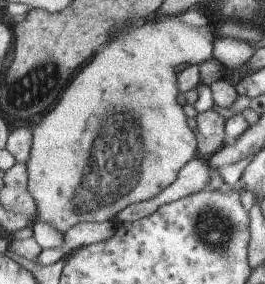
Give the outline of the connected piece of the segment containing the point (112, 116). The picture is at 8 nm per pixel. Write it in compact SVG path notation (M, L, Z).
M179 16L161 17L157 21L152 20L136 29L131 29L130 25L127 25L118 31L114 30L110 44L106 45L106 48L97 57L94 57L92 62L86 63L86 66L82 67L82 72L74 78L75 82L71 82L70 86L67 86L66 92L60 97L54 108L41 118L41 122L33 130L33 149L26 163L29 172L29 191L36 199L38 207L37 220L56 227L67 237L69 230L78 223L103 223L110 221L114 214L117 215L121 210L134 203L151 204L152 200L163 190L174 184L182 168L195 158L196 148L198 148L198 140L194 136L194 130L188 126L189 116L185 113L185 107L178 102L178 96L180 96L180 90L176 84L178 72L192 64L202 66L214 58L214 43L215 36L212 26L190 26L183 23Z

